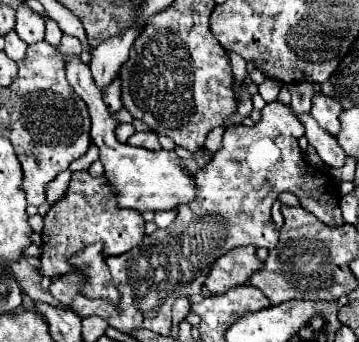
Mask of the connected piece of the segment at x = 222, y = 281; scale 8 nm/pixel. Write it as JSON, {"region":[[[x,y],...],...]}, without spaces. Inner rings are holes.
{"region":[[[253,245],[237,247],[221,255],[215,265],[209,269],[205,287],[213,293],[223,293],[235,285],[247,283],[247,277],[261,269],[261,261],[255,255]]]}

